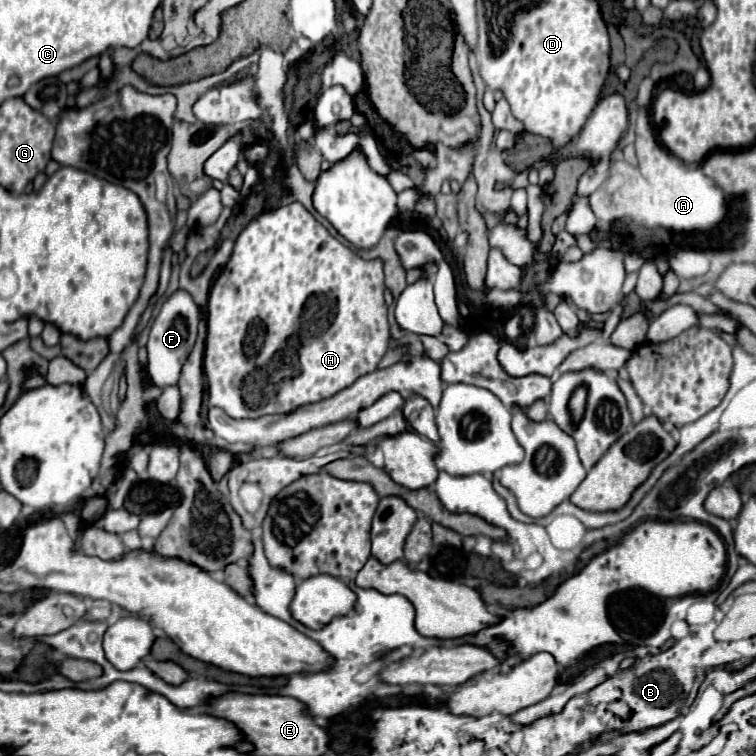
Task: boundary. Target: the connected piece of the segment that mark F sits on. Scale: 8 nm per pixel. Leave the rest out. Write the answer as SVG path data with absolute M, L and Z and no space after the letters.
M176 291L160 309L148 339L148 375L158 387L176 385L198 333L198 305L186 291Z

